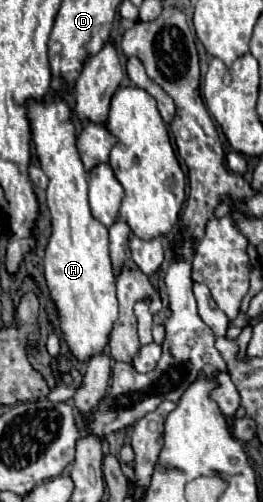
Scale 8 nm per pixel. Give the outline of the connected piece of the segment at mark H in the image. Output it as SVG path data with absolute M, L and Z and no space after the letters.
M55 98L53 102L29 102L27 104L27 116L33 130L33 142L35 150L41 162L41 170L49 176L47 186L47 206L51 212L51 238L45 248L45 282L49 288L49 294L53 298L53 304L59 314L59 330L63 334L65 344L71 350L71 356L79 362L87 362L97 354L105 352L105 346L109 344L111 328L117 320L117 298L115 298L115 276L111 268L109 258L109 236L107 228L99 224L89 210L87 202L87 172L83 168L83 162L75 148L75 128L71 122L71 110L65 100Z

